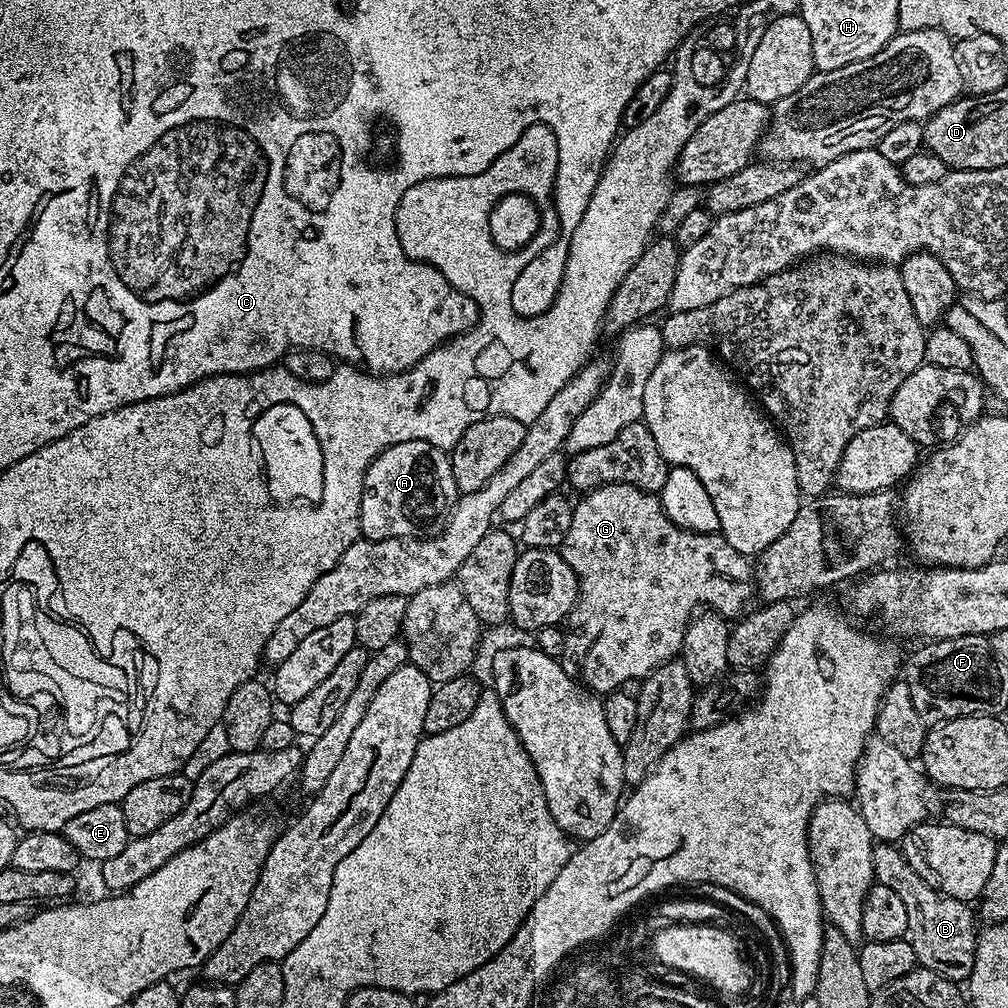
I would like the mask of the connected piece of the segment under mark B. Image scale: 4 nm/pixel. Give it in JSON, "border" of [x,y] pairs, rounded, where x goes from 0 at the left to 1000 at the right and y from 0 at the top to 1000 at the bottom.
{"border":[[[869,835],[865,838],[865,868],[868,876],[875,879],[883,879],[883,883],[887,883],[891,887],[891,891],[895,891],[895,895],[899,898],[899,911],[901,912],[900,932],[904,933],[907,938],[907,946],[909,947],[909,955],[914,960],[922,960],[923,963],[929,964],[933,968],[945,974],[959,973],[960,968],[964,964],[966,958],[966,950],[968,949],[968,934],[969,930],[964,929],[964,909],[966,913],[966,905],[964,905],[959,896],[954,893],[947,893],[941,889],[936,889],[929,881],[923,878],[910,865],[905,862],[903,855],[898,851],[896,844],[888,836],[885,835]]]}

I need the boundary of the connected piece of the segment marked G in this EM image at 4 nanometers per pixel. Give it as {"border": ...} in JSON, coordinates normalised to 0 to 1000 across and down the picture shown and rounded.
{"border":[[[621,480],[597,481],[588,484],[582,490],[576,491],[575,497],[570,497],[567,505],[568,513],[565,517],[565,524],[562,526],[561,536],[554,543],[556,553],[569,565],[569,569],[575,575],[575,591],[571,594],[571,600],[567,603],[567,609],[562,616],[562,645],[558,652],[558,658],[562,669],[565,669],[574,675],[580,683],[592,688],[602,688],[618,684],[626,675],[635,677],[640,672],[646,670],[651,663],[657,662],[663,656],[670,656],[676,650],[679,641],[679,630],[683,625],[683,620],[688,614],[689,605],[693,599],[703,599],[707,608],[718,613],[730,613],[739,606],[738,598],[746,591],[750,579],[746,576],[746,559],[743,553],[738,552],[716,530],[709,528],[686,528],[680,524],[665,518],[665,514],[659,508],[655,500],[654,491],[639,488],[635,484]]]}

